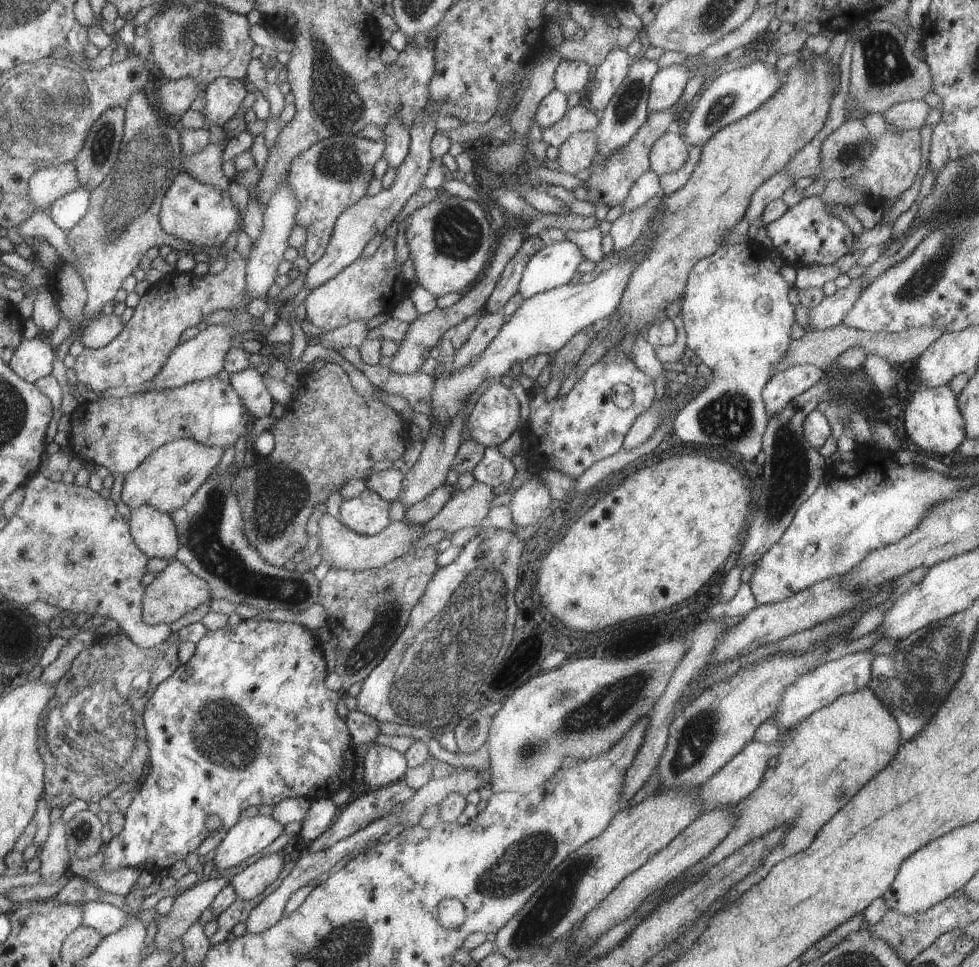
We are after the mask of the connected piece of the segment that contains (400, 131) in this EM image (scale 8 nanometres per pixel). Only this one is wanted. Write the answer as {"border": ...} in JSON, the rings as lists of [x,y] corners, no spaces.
{"border":[[[396,116],[383,130],[385,157],[390,168],[398,168],[408,156],[410,146],[409,128],[406,128]]]}

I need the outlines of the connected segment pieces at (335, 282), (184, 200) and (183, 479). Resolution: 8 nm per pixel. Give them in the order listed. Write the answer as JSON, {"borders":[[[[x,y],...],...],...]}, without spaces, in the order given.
{"borders":[[[[390,239],[380,243],[374,256],[360,259],[330,279],[328,283],[311,290],[306,304],[306,319],[318,328],[338,328],[356,320],[368,322],[378,316],[390,312],[403,297],[408,296],[408,280],[402,274],[402,266],[396,262],[395,243]]],[[[187,172],[174,179],[173,186],[161,204],[161,224],[166,232],[194,244],[198,248],[216,248],[228,240],[232,232],[240,229],[240,212],[230,200],[228,191],[202,184]]],[[[190,438],[172,440],[154,451],[140,467],[125,476],[121,500],[130,510],[147,504],[171,515],[197,494],[198,488],[202,487],[220,464],[224,451],[223,448],[210,448],[209,445],[200,444]]]]}

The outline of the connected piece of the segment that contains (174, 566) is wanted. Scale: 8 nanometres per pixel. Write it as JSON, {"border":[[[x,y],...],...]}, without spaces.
{"border":[[[174,559],[157,575],[151,577],[146,585],[144,619],[150,625],[165,625],[169,627],[180,620],[184,614],[189,614],[194,608],[200,607],[210,598],[208,583],[196,576],[182,561]]]}

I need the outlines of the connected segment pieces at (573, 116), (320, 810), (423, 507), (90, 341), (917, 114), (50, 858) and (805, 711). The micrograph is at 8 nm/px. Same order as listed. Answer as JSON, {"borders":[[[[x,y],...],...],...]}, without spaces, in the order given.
{"borders":[[[[577,105],[568,109],[562,118],[552,124],[550,128],[541,130],[542,140],[548,146],[560,148],[566,142],[570,135],[578,132],[595,131],[600,123],[594,111],[584,106]]],[[[320,798],[320,800],[310,801],[310,810],[303,818],[299,835],[304,840],[314,840],[323,832],[326,832],[332,822],[336,820],[337,814],[340,812],[340,807],[334,805],[331,799]]],[[[442,484],[432,494],[426,496],[424,500],[405,510],[404,519],[410,520],[412,524],[426,524],[450,502],[455,492],[452,484]]],[[[103,313],[88,319],[77,338],[85,348],[99,349],[110,344],[122,330],[124,330],[124,324],[118,315]]],[[[922,100],[905,101],[894,104],[882,116],[884,121],[898,129],[921,129],[925,126],[930,110],[931,107]]],[[[60,818],[52,822],[46,842],[40,846],[39,874],[44,884],[54,884],[70,866],[70,853],[67,846],[65,822]]],[[[866,650],[847,654],[833,661],[827,660],[820,667],[814,668],[814,672],[808,672],[796,683],[790,684],[790,688],[786,688],[785,695],[782,696],[777,714],[773,716],[776,726],[780,731],[793,729],[801,720],[832,704],[842,695],[854,694],[868,687],[873,680],[873,662],[876,658],[870,650]]]]}

